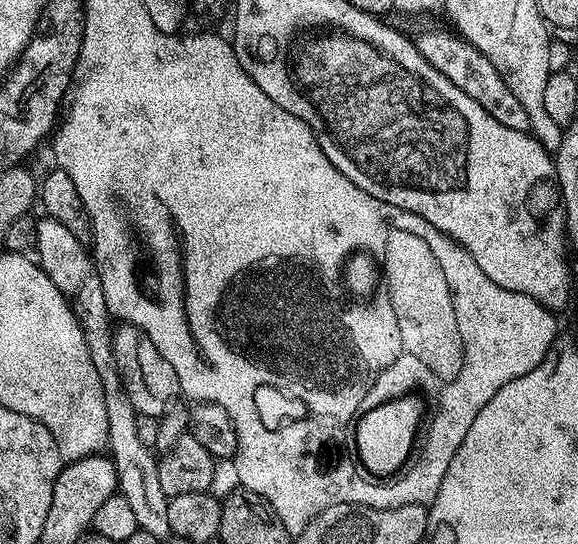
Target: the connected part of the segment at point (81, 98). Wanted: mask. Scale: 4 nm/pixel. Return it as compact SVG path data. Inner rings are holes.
M218 35L216 39L201 39L201 51L189 51L187 58L180 64L181 71L161 71L157 76L121 75L118 79L113 75L97 75L78 93L77 100L69 107L69 116L62 125L60 122L59 128L52 136L51 155L55 161L63 161L63 151L59 147L89 147L89 149L73 149L71 151L71 153L75 153L75 157L71 157L71 165L65 172L67 177L71 177L71 181L75 181L75 185L79 185L77 192L81 200L87 201L85 213L91 220L91 235L99 235L99 244L94 247L95 264L97 273L101 277L110 316L117 319L119 317L126 324L137 327L161 350L163 357L175 369L180 390L184 394L186 391L191 397L190 400L217 403L224 411L231 409L231 405L233 405L233 411L243 411L249 421L253 415L257 417L255 405L259 401L260 395L257 394L260 393L261 387L262 391L263 389L279 389L283 392L285 389L285 394L289 399L302 401L334 398L336 406L344 409L345 401L347 401L345 387L357 385L357 383L367 383L367 380L363 378L363 371L359 371L357 367L363 365L361 369L365 369L365 365L373 365L373 353L379 353L379 321L375 317L375 311L361 304L364 302L353 301L345 304L341 302L336 282L338 264L341 263L341 259L348 260L354 252L363 252L365 239L369 239L369 235L381 235L381 231L385 231L385 227L389 227L389 223L393 223L393 227L405 227L405 231L421 231L421 235L425 235L425 239L429 239L429 243L433 243L433 251L437 251L437 259L441 259L441 267L445 267L445 275L449 275L449 279L455 275L455 279L457 279L455 283L461 293L465 293L465 289L469 289L469 279L471 279L471 293L475 293L475 359L465 358L465 371L461 371L461 379L457 379L457 385L453 385L455 391L449 389L451 393L447 393L444 397L441 421L436 423L432 418L428 420L421 453L415 461L415 465L407 469L407 473L403 473L401 479L375 481L375 485L379 489L383 485L383 491L379 491L377 495L373 495L373 491L365 491L365 493L357 493L355 497L359 497L359 503L379 509L415 505L416 503L428 505L439 493L439 485L447 473L447 465L451 465L451 457L455 457L455 453L461 446L461 436L468 423L472 419L476 419L477 415L484 410L487 401L491 397L495 397L495 393L499 393L499 389L503 389L503 385L507 385L507 381L515 381L519 377L531 373L531 369L535 369L535 365L539 365L539 361L543 361L543 357L559 337L558 316L548 307L539 305L539 301L535 301L523 293L503 289L503 285L495 285L495 281L491 281L491 277L487 277L487 273L483 273L483 269L479 269L479 265L475 265L475 257L471 257L471 253L467 253L465 248L459 246L450 235L444 235L435 225L423 221L423 217L399 209L387 201L379 201L375 197L371 197L371 193L359 189L359 185L351 182L327 159L317 143L317 136L309 128L309 124L272 100L260 88L248 70L237 71L239 63L233 63L233 56L235 53L232 42L228 38ZM129 219L133 219L133 223L137 223L137 243L149 243L149 251L153 251L153 255L157 255L157 263L161 263L161 271L157 271L157 279L165 279L165 287L149 287L149 291L161 291L161 303L153 303L153 299L157 299L157 295L141 295L141 287L137 287L137 279L133 279L133 255L137 255L137 243L133 243L133 223L129 223Z

